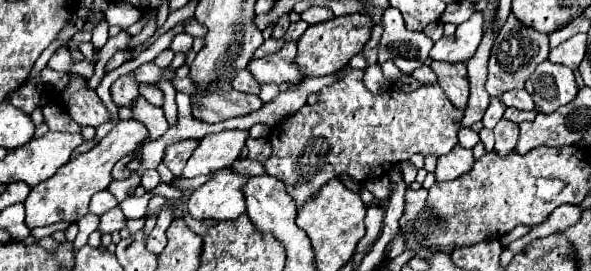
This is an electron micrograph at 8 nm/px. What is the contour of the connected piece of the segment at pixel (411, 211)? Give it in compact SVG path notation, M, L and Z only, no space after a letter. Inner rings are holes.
M421 188L421 190L417 190L417 192L407 190L407 194L405 194L405 214L401 216L401 228L411 226L413 218L423 210L423 206L425 206L425 198L427 198L427 192L429 192L427 188Z

